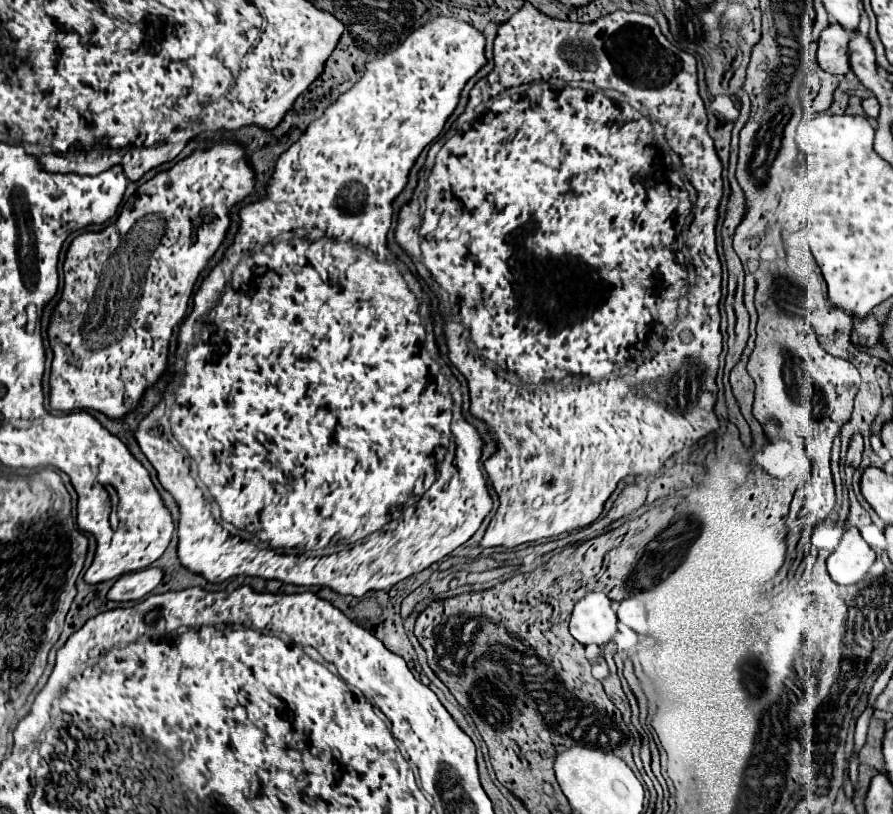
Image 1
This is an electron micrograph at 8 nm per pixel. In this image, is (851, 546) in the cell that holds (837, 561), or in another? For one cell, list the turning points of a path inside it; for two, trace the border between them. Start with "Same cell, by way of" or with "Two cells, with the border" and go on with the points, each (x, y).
Same cell, by way of (846, 556)

